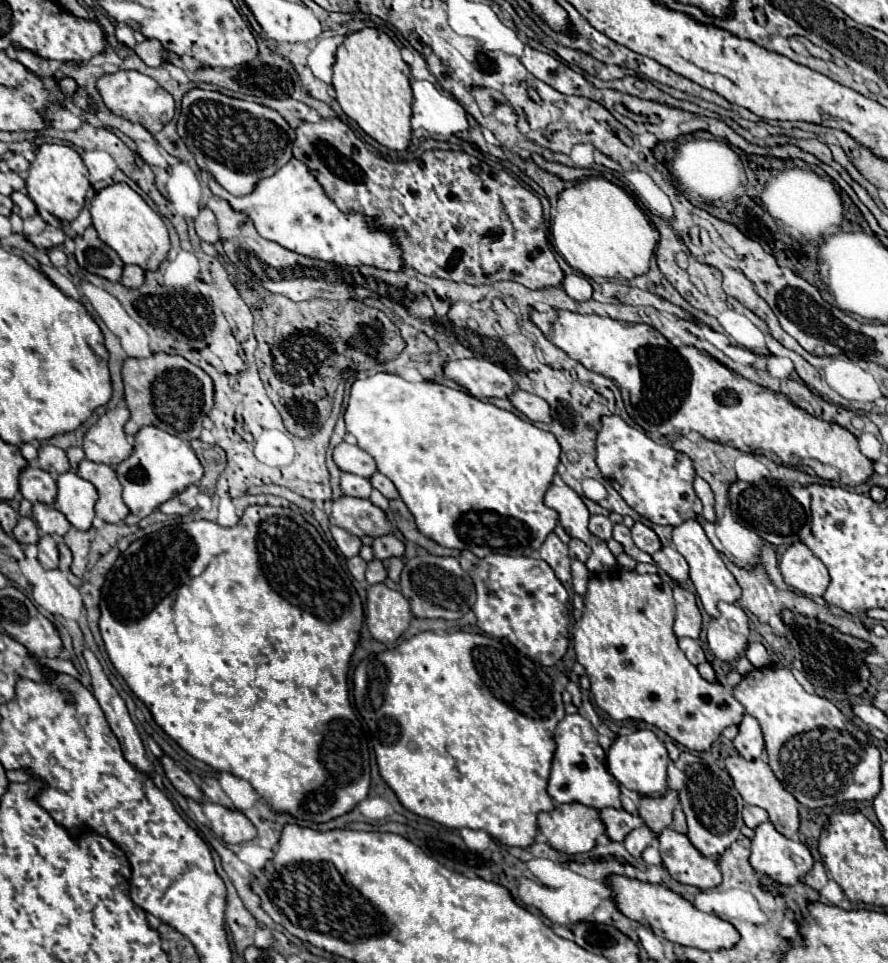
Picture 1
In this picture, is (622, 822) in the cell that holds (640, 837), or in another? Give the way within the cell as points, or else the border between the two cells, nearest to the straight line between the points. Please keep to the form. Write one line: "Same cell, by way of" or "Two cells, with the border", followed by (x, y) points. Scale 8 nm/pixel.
Two cells, with the border (623, 843), (625, 836), (627, 836), (629, 832), (632, 832), (635, 828), (641, 828), (641, 826), (644, 825)

